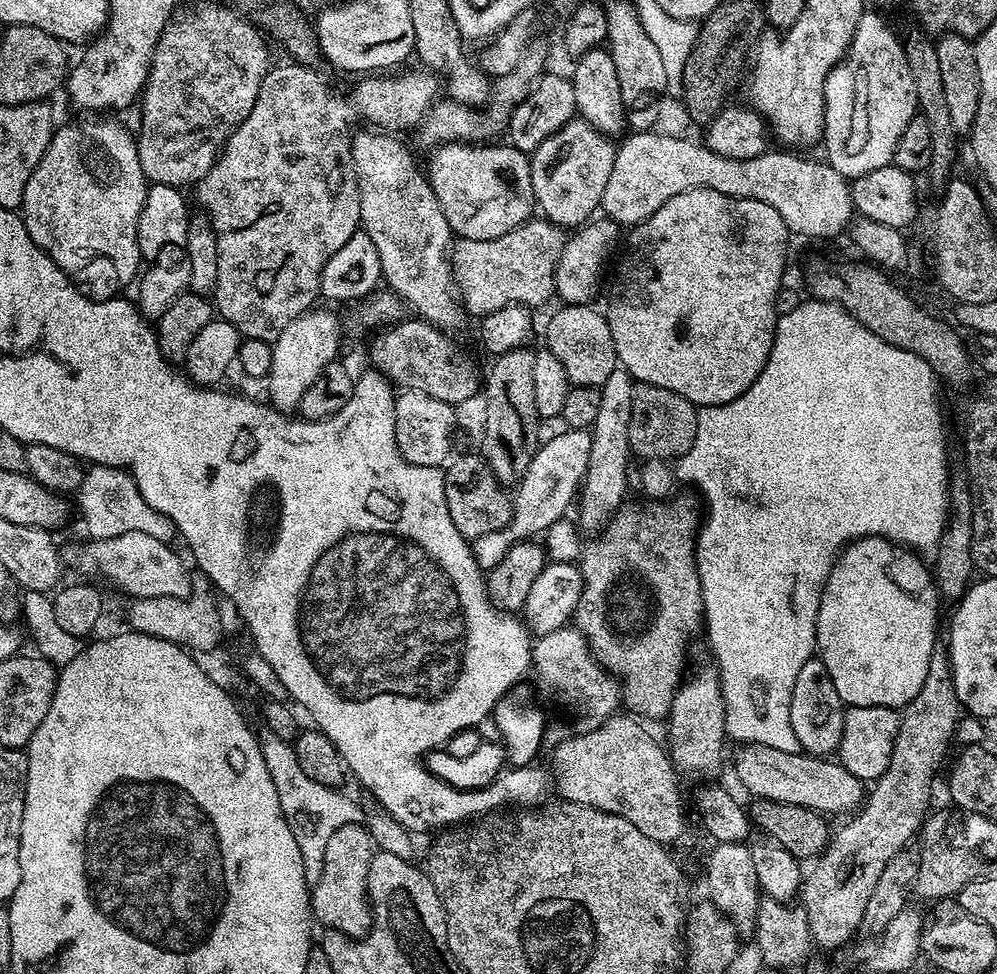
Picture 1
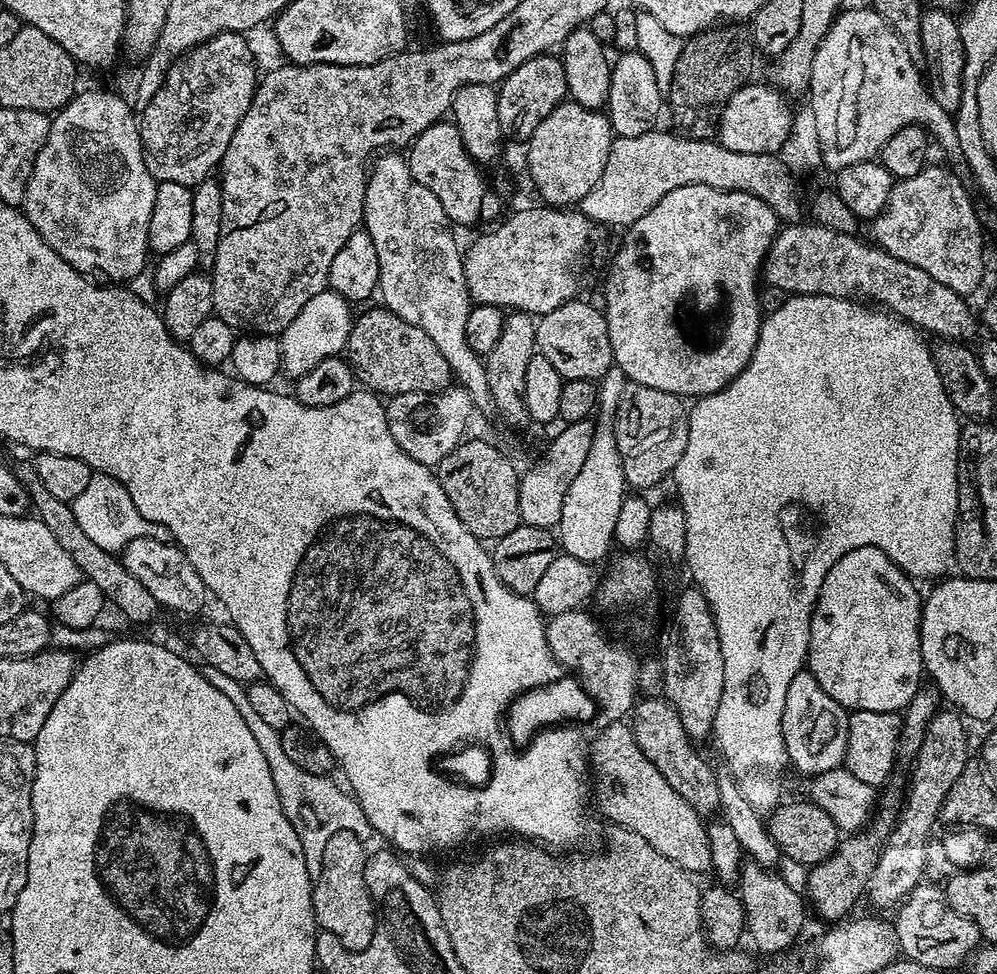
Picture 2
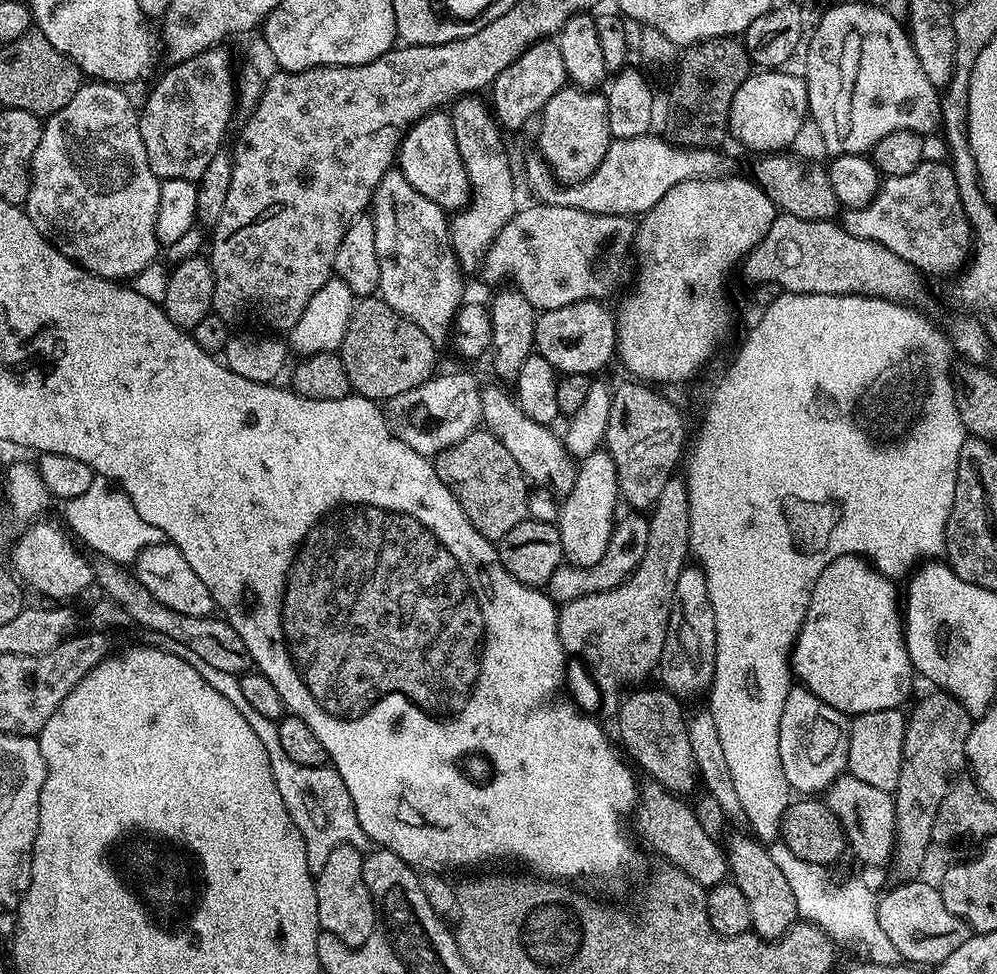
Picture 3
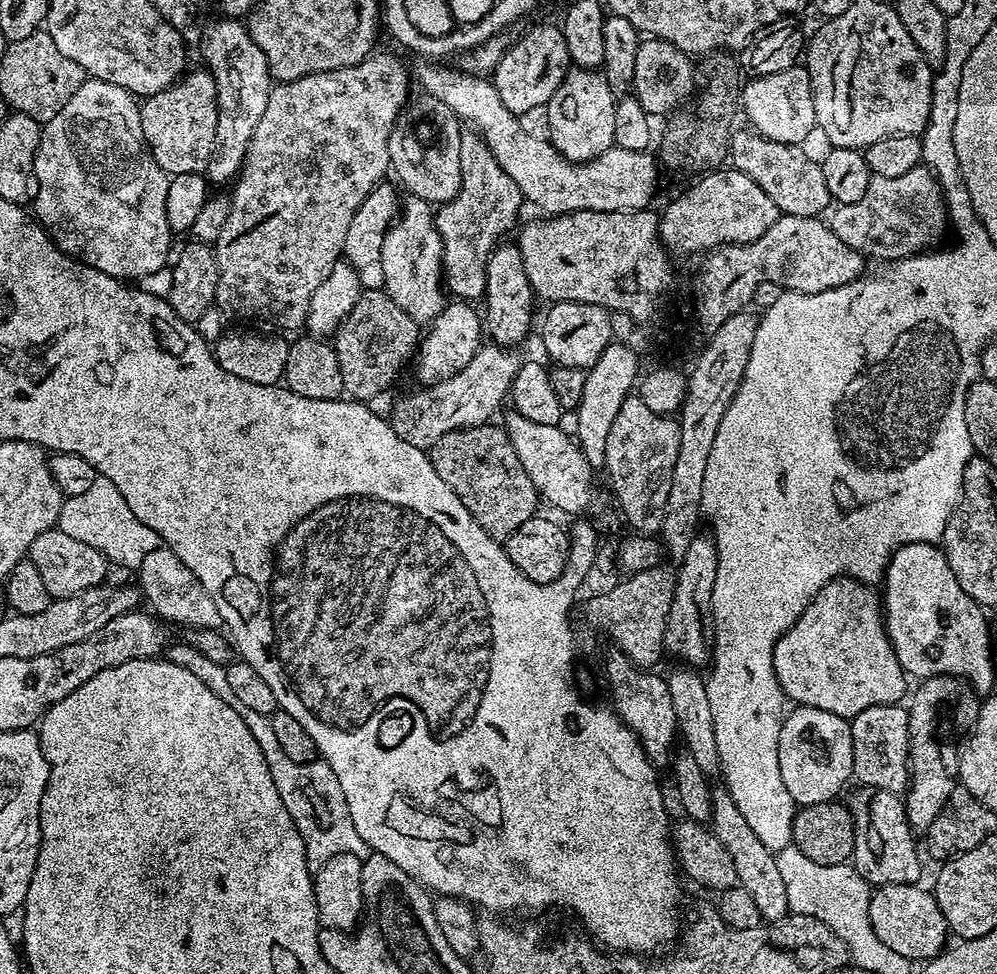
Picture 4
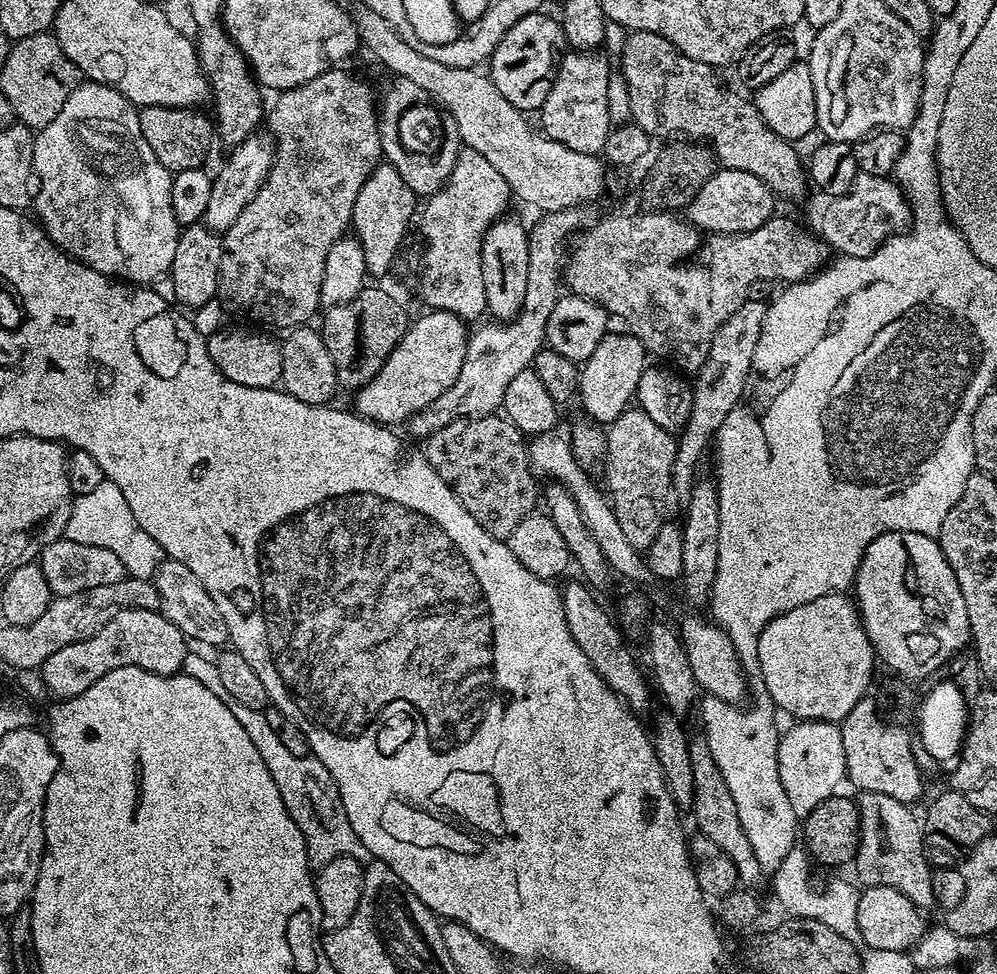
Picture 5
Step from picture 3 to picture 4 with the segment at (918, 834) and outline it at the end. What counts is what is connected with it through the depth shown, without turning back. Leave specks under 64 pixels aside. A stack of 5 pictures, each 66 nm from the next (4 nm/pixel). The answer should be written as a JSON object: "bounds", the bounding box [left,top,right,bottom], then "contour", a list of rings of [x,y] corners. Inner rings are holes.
{"bounds":[903,676,981,833],"contour":[[[925,676],[916,689],[911,689],[908,710],[908,786],[903,793],[906,818],[913,833],[927,833],[930,822],[938,818],[942,806],[954,790],[954,772],[948,769],[940,744],[936,741],[936,719],[940,716],[943,704],[952,704],[952,720],[963,730],[971,729],[972,723],[980,713],[981,697],[959,676]],[[953,780],[953,784],[952,784]]]}

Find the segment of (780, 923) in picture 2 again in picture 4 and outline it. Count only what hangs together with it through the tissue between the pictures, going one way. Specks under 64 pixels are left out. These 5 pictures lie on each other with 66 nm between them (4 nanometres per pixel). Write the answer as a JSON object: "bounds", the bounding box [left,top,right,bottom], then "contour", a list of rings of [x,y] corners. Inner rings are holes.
{"bounds":[710,787,790,921],"contour":[[[713,787],[710,814],[712,815],[710,831],[718,838],[718,842],[722,842],[722,846],[726,846],[730,858],[734,861],[734,874],[739,887],[744,888],[746,894],[750,894],[754,906],[758,906],[761,921],[783,920],[790,911],[786,900],[786,889],[778,872],[778,862],[774,853],[766,846],[762,846],[762,842],[754,834],[753,828],[746,823],[742,810],[738,810],[738,806],[734,803],[734,798],[728,793],[727,788]]]}

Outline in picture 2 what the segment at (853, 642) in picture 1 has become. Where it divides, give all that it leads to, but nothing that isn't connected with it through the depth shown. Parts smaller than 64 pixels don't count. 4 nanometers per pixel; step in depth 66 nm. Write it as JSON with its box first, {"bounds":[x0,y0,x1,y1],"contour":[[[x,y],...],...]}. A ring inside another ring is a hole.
{"bounds":[806,544,925,713],"contour":[[[863,544],[860,548],[850,550],[850,554],[838,558],[838,562],[834,562],[834,566],[830,566],[830,570],[822,582],[822,590],[816,599],[816,609],[812,611],[806,668],[809,672],[812,672],[814,678],[818,680],[819,686],[822,686],[823,690],[826,690],[830,698],[834,698],[835,702],[840,703],[844,709],[851,710],[852,712],[874,710],[875,712],[899,713],[908,707],[908,704],[914,698],[914,694],[920,691],[922,687],[920,676],[923,677],[925,675],[924,655],[920,653],[922,592],[920,596],[920,592],[916,588],[919,588],[917,581],[913,580],[911,576],[906,575],[881,548],[876,548],[873,544]]]}

